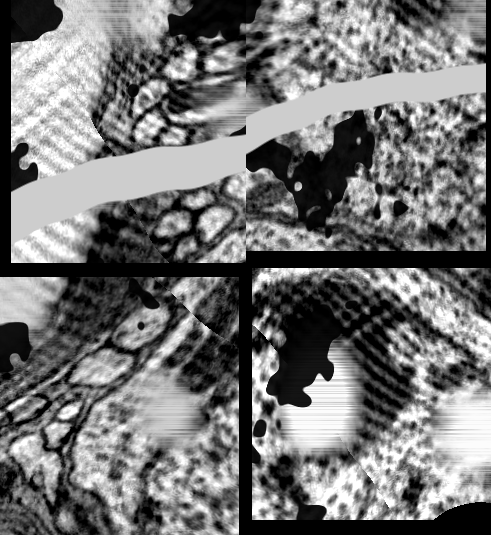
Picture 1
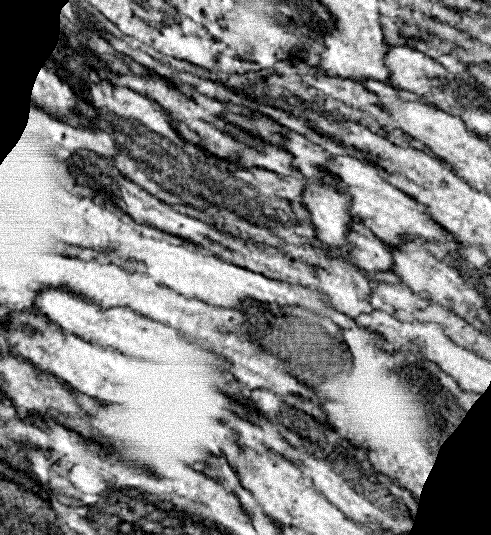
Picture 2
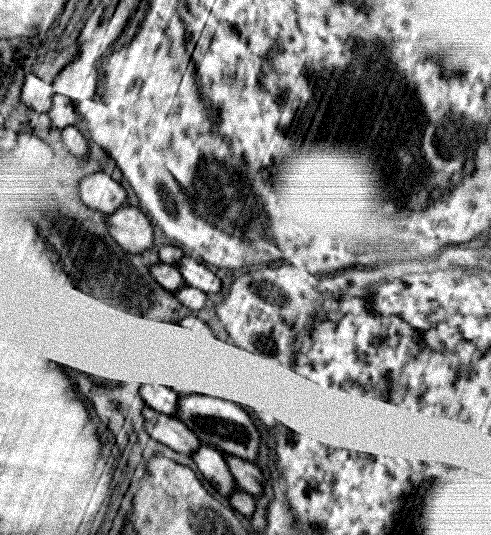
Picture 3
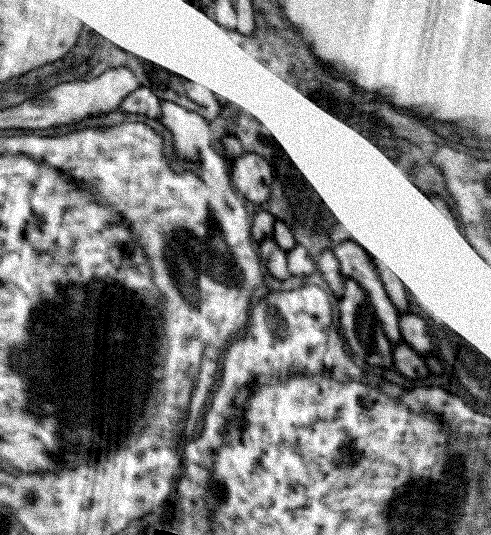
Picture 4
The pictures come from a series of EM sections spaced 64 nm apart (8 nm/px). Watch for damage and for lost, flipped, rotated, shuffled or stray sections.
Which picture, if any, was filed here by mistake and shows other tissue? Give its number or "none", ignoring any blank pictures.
2

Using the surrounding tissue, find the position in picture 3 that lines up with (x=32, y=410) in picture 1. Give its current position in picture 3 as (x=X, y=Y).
(x=35, y=146)

